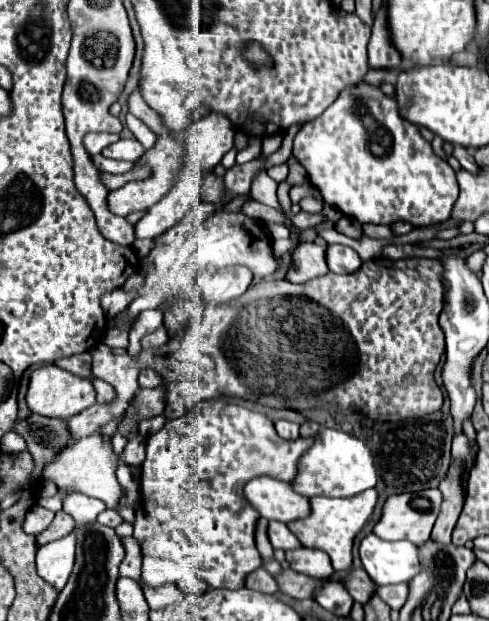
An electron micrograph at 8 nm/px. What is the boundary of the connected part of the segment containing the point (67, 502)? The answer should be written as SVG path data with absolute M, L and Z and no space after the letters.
M72 493L64 499L64 511L76 519L76 527L90 525L96 521L96 515L102 513L106 505L94 497L86 497L82 493Z

